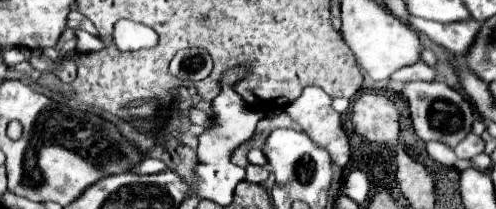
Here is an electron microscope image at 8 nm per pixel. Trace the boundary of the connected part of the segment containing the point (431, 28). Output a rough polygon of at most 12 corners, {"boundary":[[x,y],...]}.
{"boundary":[[408,20],[414,30],[456,56],[466,56],[480,22]]}

